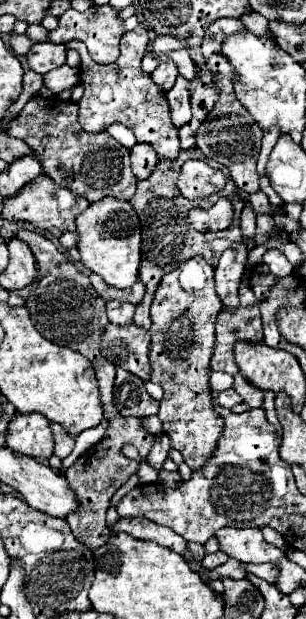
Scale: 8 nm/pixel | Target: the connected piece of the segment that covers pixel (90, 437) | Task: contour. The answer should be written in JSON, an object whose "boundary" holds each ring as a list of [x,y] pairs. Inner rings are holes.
{"boundary":[[[104,417],[99,426],[81,432],[77,436],[75,447],[71,455],[63,461],[63,467],[61,467],[59,471],[61,471],[61,473],[65,473],[65,471],[67,471],[67,467],[71,467],[71,465],[79,459],[79,455],[81,456],[85,451],[87,451],[87,449],[99,442],[104,436],[107,427],[108,420]]]}

